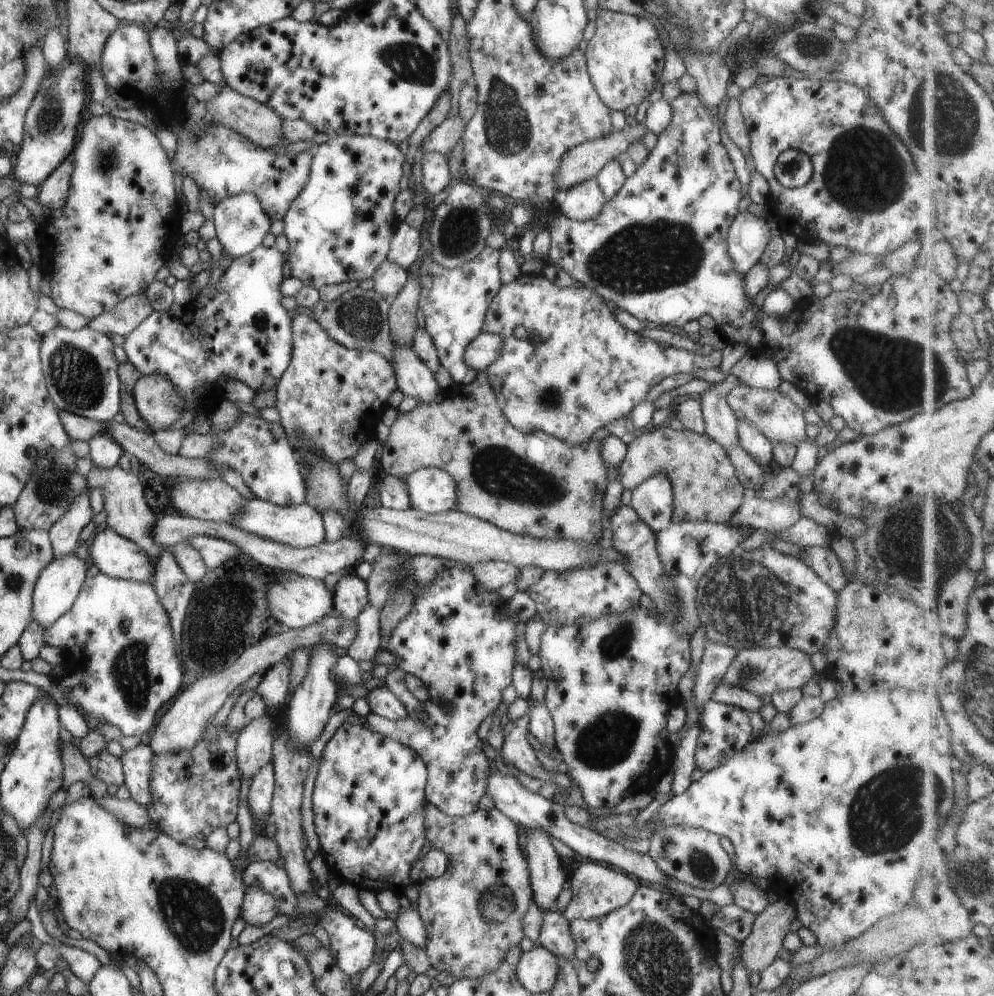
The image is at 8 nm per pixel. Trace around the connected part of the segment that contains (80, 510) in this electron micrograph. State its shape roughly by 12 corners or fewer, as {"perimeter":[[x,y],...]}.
{"perimeter":[[89,489],[49,530],[55,557],[77,550],[93,519]]}

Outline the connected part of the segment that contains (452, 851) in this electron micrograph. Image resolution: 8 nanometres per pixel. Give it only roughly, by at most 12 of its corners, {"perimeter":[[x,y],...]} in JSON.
{"perimeter":[[427,802],[417,884],[431,967],[495,971],[534,900],[516,823]]}

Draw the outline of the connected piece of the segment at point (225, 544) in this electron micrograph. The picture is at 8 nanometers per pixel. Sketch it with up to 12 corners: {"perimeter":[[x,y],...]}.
{"perimeter":[[194,535],[188,542],[200,552],[208,570],[243,550],[219,538]]}

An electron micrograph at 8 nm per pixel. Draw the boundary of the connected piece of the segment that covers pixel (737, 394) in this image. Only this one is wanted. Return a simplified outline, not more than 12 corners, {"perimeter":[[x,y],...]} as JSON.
{"perimeter":[[741,385],[727,401],[773,442],[808,438],[803,410],[778,389]]}

